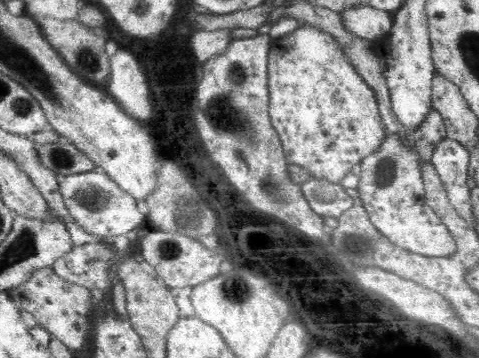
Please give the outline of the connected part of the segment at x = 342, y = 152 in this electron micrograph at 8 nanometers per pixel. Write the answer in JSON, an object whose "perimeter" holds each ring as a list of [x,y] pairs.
{"perimeter":[[[303,23],[283,41],[271,43],[266,63],[269,92],[267,113],[281,140],[285,161],[294,170],[302,168],[308,171],[309,177],[341,183],[346,173],[356,170],[364,157],[381,147],[387,133],[375,92],[362,80],[333,35]]]}

